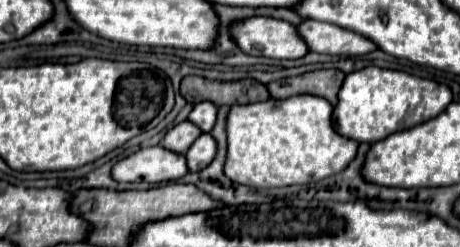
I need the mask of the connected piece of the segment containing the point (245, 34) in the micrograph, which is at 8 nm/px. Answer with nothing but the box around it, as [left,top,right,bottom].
[229,17,307,59]

